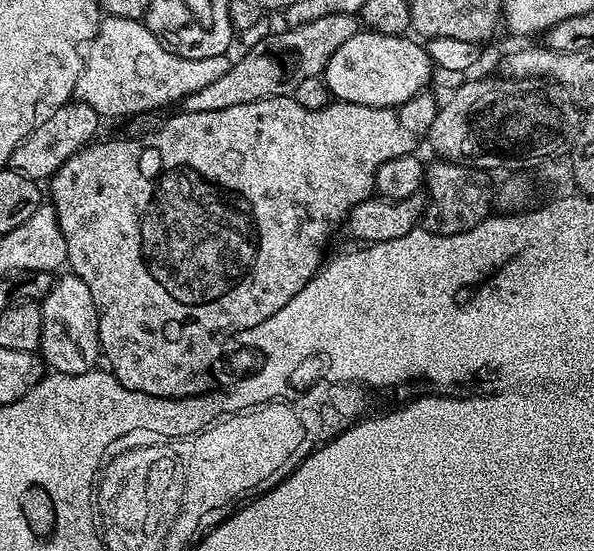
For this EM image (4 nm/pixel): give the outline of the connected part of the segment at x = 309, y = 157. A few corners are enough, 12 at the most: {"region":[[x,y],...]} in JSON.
{"region":[[439,106],[179,110],[48,180],[98,346],[190,398]]}

